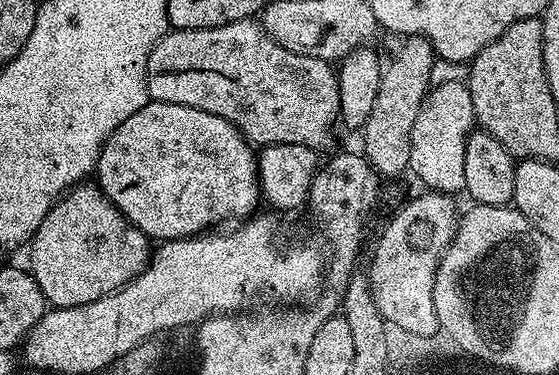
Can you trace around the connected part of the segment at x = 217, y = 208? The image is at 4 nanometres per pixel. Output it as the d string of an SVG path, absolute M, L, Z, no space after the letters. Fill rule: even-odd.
M151 100L137 114L125 118L101 150L98 176L97 187L155 242L200 235L212 226L222 225L222 220L235 222L250 217L261 204L257 152L247 137L217 114L173 102Z

